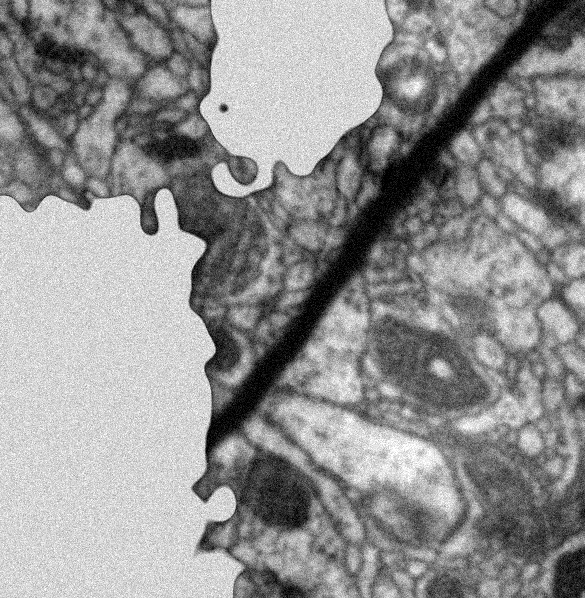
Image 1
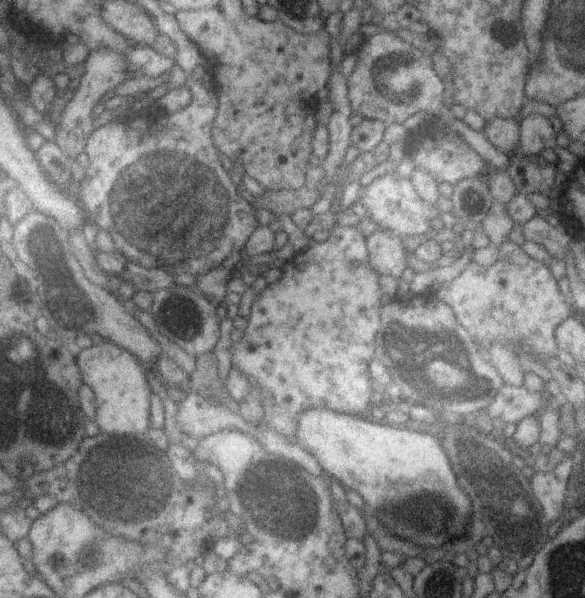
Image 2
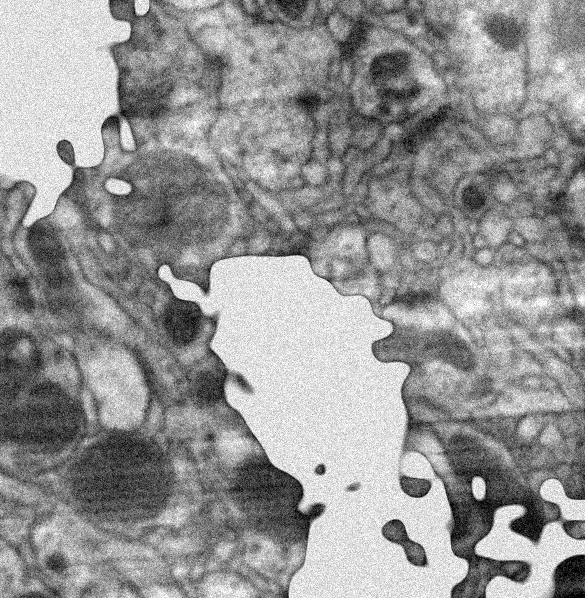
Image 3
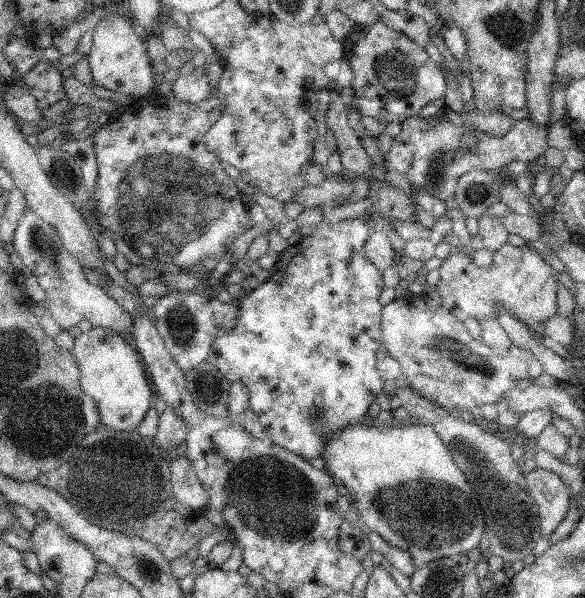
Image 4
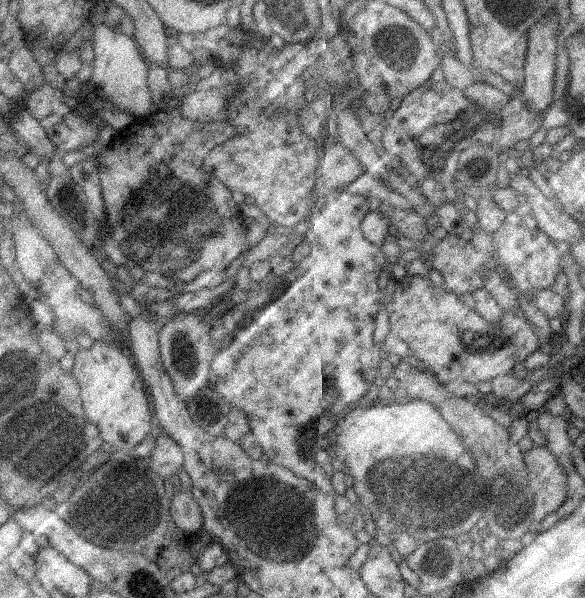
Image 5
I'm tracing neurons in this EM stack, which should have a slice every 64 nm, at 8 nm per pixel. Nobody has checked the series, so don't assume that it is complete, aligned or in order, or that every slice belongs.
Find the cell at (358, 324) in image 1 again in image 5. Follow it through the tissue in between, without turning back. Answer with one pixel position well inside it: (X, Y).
(304, 367)

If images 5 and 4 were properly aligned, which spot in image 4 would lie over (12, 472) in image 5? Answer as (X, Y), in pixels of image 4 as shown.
(11, 451)

